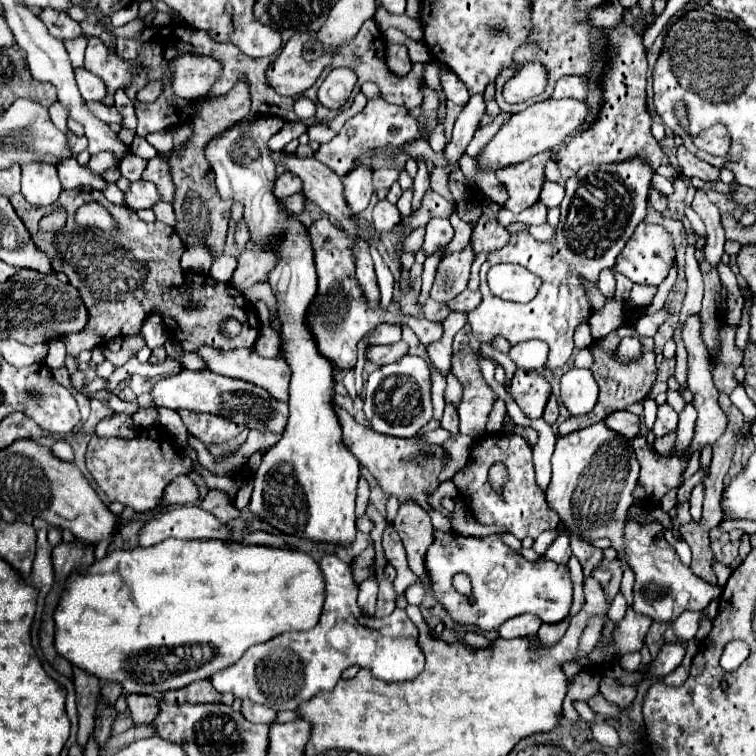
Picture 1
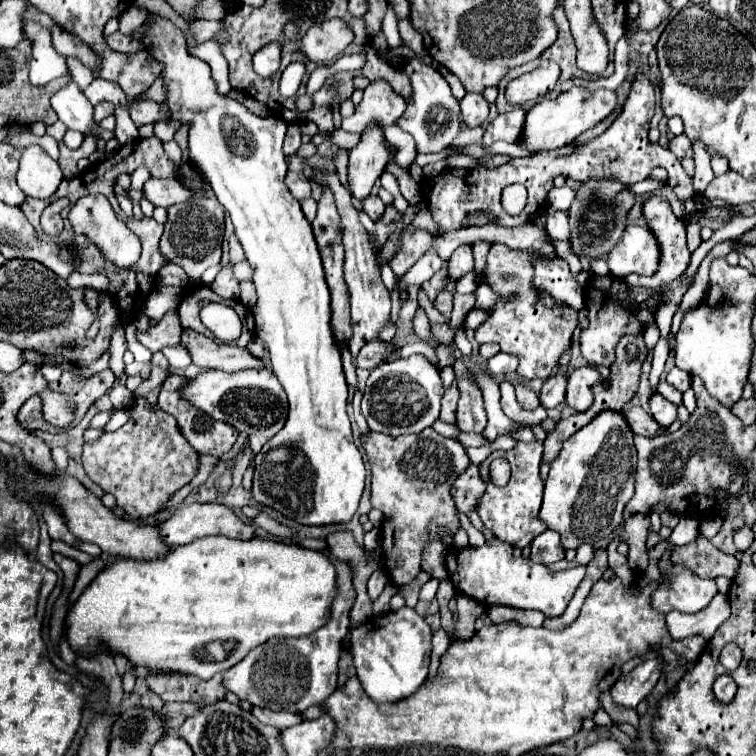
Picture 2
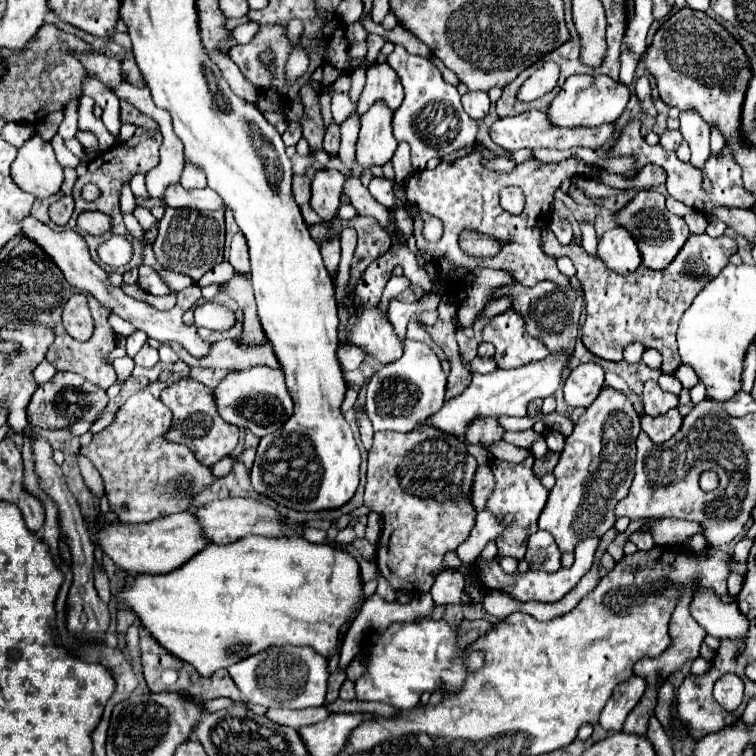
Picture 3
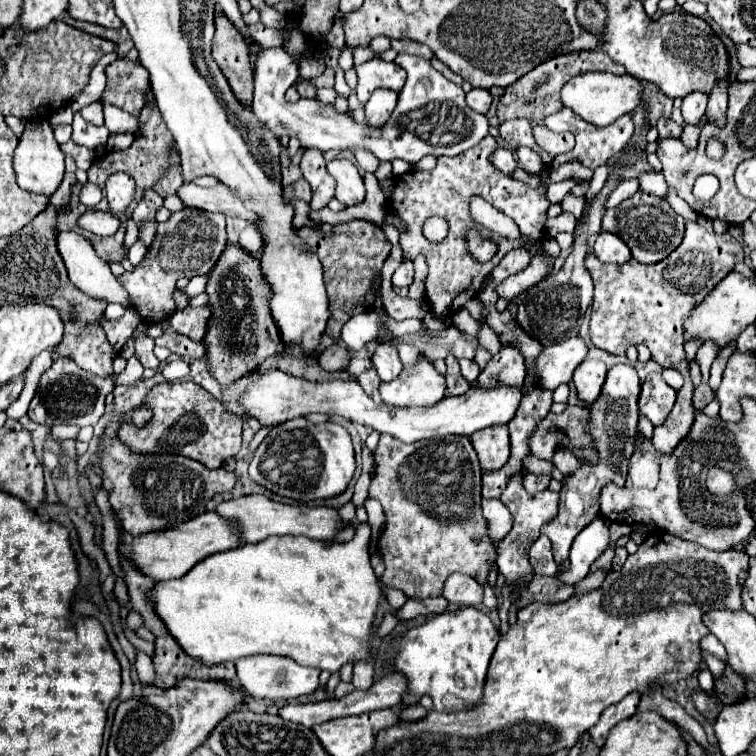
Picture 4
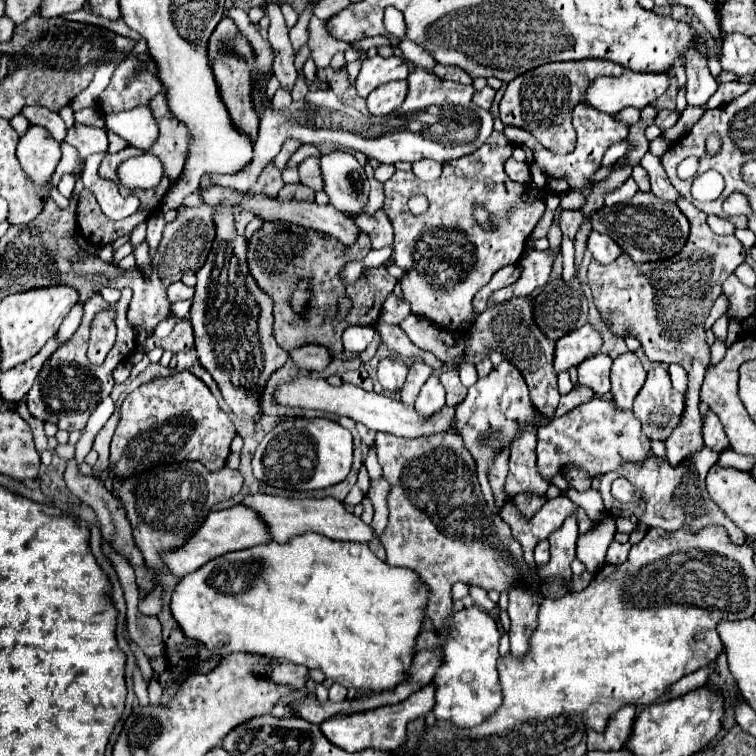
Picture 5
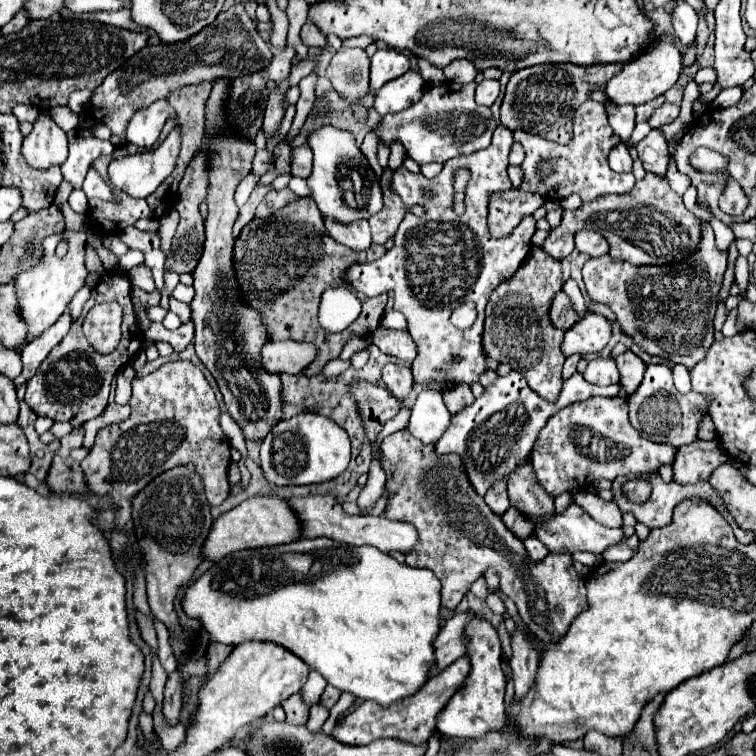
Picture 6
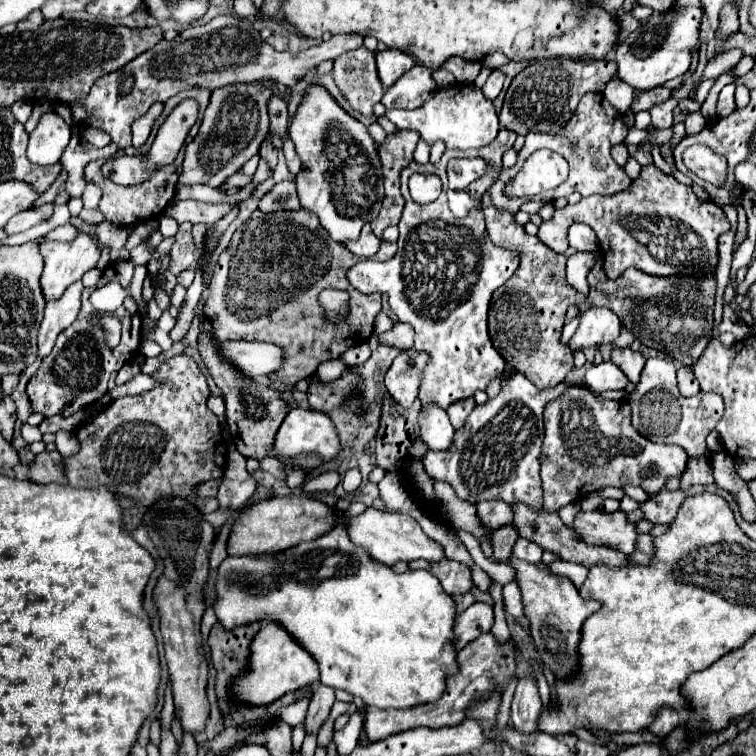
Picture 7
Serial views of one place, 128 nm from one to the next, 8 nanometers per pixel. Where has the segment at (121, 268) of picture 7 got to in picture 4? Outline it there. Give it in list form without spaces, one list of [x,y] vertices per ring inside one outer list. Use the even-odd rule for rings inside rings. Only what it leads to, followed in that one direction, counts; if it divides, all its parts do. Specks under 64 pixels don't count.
[[[126,310],[122,318],[108,320],[106,316],[100,318],[100,326],[106,330],[106,336],[110,338],[110,344],[114,346],[114,352],[120,354],[126,340],[132,336],[134,328],[140,324],[140,316],[136,316],[134,310]],[[58,358],[54,364],[40,376],[36,396],[30,402],[28,418],[38,424],[56,426],[56,424],[76,424],[76,426],[94,426],[104,414],[104,398],[114,390],[114,380],[110,376],[96,376],[76,364],[70,358]]]

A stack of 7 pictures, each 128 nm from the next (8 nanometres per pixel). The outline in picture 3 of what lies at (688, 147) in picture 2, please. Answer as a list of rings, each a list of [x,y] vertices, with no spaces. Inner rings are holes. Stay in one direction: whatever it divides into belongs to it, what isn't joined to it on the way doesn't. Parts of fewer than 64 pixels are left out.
[[[666,130],[662,136],[660,136],[660,144],[668,150],[676,150],[678,144],[682,142],[682,136],[680,136],[680,130]]]

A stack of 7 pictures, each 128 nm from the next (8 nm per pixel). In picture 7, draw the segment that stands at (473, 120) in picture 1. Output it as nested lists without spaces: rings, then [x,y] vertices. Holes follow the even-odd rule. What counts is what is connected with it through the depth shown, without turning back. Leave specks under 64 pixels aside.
[[[494,70],[494,72],[490,74],[490,78],[486,80],[484,88],[482,88],[484,96],[488,96],[490,100],[494,100],[494,98],[500,94],[500,90],[502,90],[504,78],[506,78],[506,76],[504,76],[504,72],[502,72],[502,70]]]

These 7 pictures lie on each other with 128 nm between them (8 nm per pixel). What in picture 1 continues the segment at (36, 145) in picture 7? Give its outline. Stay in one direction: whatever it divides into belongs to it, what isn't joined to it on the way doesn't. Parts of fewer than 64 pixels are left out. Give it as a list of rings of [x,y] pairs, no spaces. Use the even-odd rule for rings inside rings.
[[[28,162],[22,168],[22,194],[30,204],[48,206],[62,192],[56,168],[48,162]]]

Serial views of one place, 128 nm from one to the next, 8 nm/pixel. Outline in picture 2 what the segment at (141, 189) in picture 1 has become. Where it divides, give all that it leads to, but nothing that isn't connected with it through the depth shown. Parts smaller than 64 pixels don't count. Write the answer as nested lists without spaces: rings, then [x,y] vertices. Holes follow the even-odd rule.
[[[150,178],[144,184],[144,196],[148,196],[148,200],[154,206],[170,208],[174,204],[192,200],[194,192],[188,190],[178,178],[172,178],[172,180],[156,180],[156,178]]]

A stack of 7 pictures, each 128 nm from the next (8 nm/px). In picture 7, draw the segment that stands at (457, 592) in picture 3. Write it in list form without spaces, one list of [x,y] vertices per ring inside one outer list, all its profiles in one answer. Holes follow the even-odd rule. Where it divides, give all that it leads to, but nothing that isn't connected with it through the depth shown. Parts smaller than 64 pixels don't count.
[[[510,582],[504,586],[504,606],[506,610],[514,616],[514,618],[522,618],[524,616],[524,604],[522,604],[522,594],[520,594],[520,586],[516,582]]]

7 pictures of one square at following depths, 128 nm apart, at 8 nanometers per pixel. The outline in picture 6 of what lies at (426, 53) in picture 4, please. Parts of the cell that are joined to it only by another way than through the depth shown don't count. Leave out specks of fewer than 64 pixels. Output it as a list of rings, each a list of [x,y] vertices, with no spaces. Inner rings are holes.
[[[418,60],[418,66],[420,66],[420,74],[424,76],[424,80],[430,84],[430,86],[438,86],[438,84],[444,84],[446,78],[444,78],[444,72],[432,64],[428,64],[426,60]]]

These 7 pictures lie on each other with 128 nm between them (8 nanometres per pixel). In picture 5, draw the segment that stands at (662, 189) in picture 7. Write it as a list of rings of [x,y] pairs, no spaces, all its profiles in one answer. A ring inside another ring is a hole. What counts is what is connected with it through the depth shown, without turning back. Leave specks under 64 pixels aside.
[[[638,190],[634,194],[634,198],[630,198],[630,202],[624,202],[620,206],[614,206],[614,208],[600,208],[596,212],[592,212],[592,216],[588,218],[594,218],[594,224],[598,222],[598,230],[606,236],[610,236],[620,248],[622,252],[626,252],[634,262],[652,262],[652,260],[662,260],[662,258],[672,258],[674,254],[678,254],[686,240],[688,240],[688,234],[690,234],[690,224],[686,220],[686,216],[680,212],[680,208],[672,202],[666,202],[658,196],[654,196],[652,192],[642,192]],[[572,210],[572,212],[562,212],[562,216],[560,216],[562,234],[564,234],[566,238],[574,240],[574,236],[576,236],[578,230],[582,228],[584,220],[586,220],[586,216],[584,216],[582,210],[576,210],[576,212],[574,212],[574,210]],[[544,250],[540,254],[524,254],[520,264],[524,268],[520,278],[514,284],[496,290],[488,300],[490,306],[504,302],[504,300],[510,300],[512,296],[528,296],[536,288],[544,286],[548,282],[548,276],[550,276],[550,270],[552,270],[552,264],[554,264],[554,252]]]

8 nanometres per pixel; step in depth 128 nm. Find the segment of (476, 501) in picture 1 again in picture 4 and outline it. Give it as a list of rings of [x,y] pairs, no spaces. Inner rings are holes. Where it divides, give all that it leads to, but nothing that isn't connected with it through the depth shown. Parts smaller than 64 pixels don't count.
[[[516,474],[516,476],[510,480],[508,488],[502,492],[500,500],[502,500],[502,504],[510,510],[510,514],[512,514],[512,518],[514,518],[512,530],[508,532],[508,536],[506,536],[506,538],[500,542],[500,546],[498,546],[498,560],[496,560],[498,572],[504,576],[506,586],[508,586],[508,590],[510,590],[510,602],[512,602],[512,606],[510,606],[510,610],[508,610],[508,622],[510,622],[510,626],[514,626],[514,624],[516,624],[516,618],[518,618],[518,612],[520,612],[520,608],[518,608],[520,588],[528,586],[528,582],[522,582],[522,580],[524,580],[526,576],[533,575],[533,568],[530,566],[530,556],[528,556],[530,546],[538,540],[540,528],[542,528],[548,520],[552,522],[552,518],[558,514],[560,496],[554,494],[554,492],[550,492],[550,490],[546,490],[546,492],[542,492],[542,494],[536,494],[534,498],[528,496],[526,490],[524,490],[524,486],[522,486],[522,476]]]

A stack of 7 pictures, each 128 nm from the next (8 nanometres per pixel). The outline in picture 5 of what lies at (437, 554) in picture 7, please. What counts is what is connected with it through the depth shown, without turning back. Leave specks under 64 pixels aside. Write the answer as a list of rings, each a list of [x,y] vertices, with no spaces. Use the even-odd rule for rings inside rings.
[[[254,494],[246,496],[242,500],[250,508],[256,508],[260,516],[264,516],[268,528],[274,534],[274,540],[284,544],[290,542],[296,536],[302,536],[306,532],[324,534],[330,540],[342,540],[342,542],[366,542],[370,544],[374,538],[380,538],[374,528],[366,522],[362,522],[360,516],[350,514],[344,504],[336,498],[282,498],[282,496],[270,496],[270,494]]]

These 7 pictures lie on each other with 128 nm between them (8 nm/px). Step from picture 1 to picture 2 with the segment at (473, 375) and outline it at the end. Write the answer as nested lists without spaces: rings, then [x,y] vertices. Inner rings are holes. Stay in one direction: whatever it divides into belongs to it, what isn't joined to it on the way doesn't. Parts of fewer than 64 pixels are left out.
[[[460,378],[460,400],[456,412],[456,424],[462,432],[478,432],[482,434],[486,428],[486,410],[482,402],[482,392],[472,382]]]

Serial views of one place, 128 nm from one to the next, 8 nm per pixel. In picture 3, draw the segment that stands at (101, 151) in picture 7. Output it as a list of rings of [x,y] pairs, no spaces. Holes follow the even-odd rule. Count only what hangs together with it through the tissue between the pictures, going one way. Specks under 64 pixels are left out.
[[[82,96],[80,98],[80,106],[78,106],[78,130],[80,132],[92,132],[98,142],[100,142],[100,148],[102,150],[108,150],[114,142],[112,142],[112,136],[108,134],[108,130],[104,128],[102,120],[94,118],[92,114],[92,108],[94,108],[94,100],[90,96]]]

